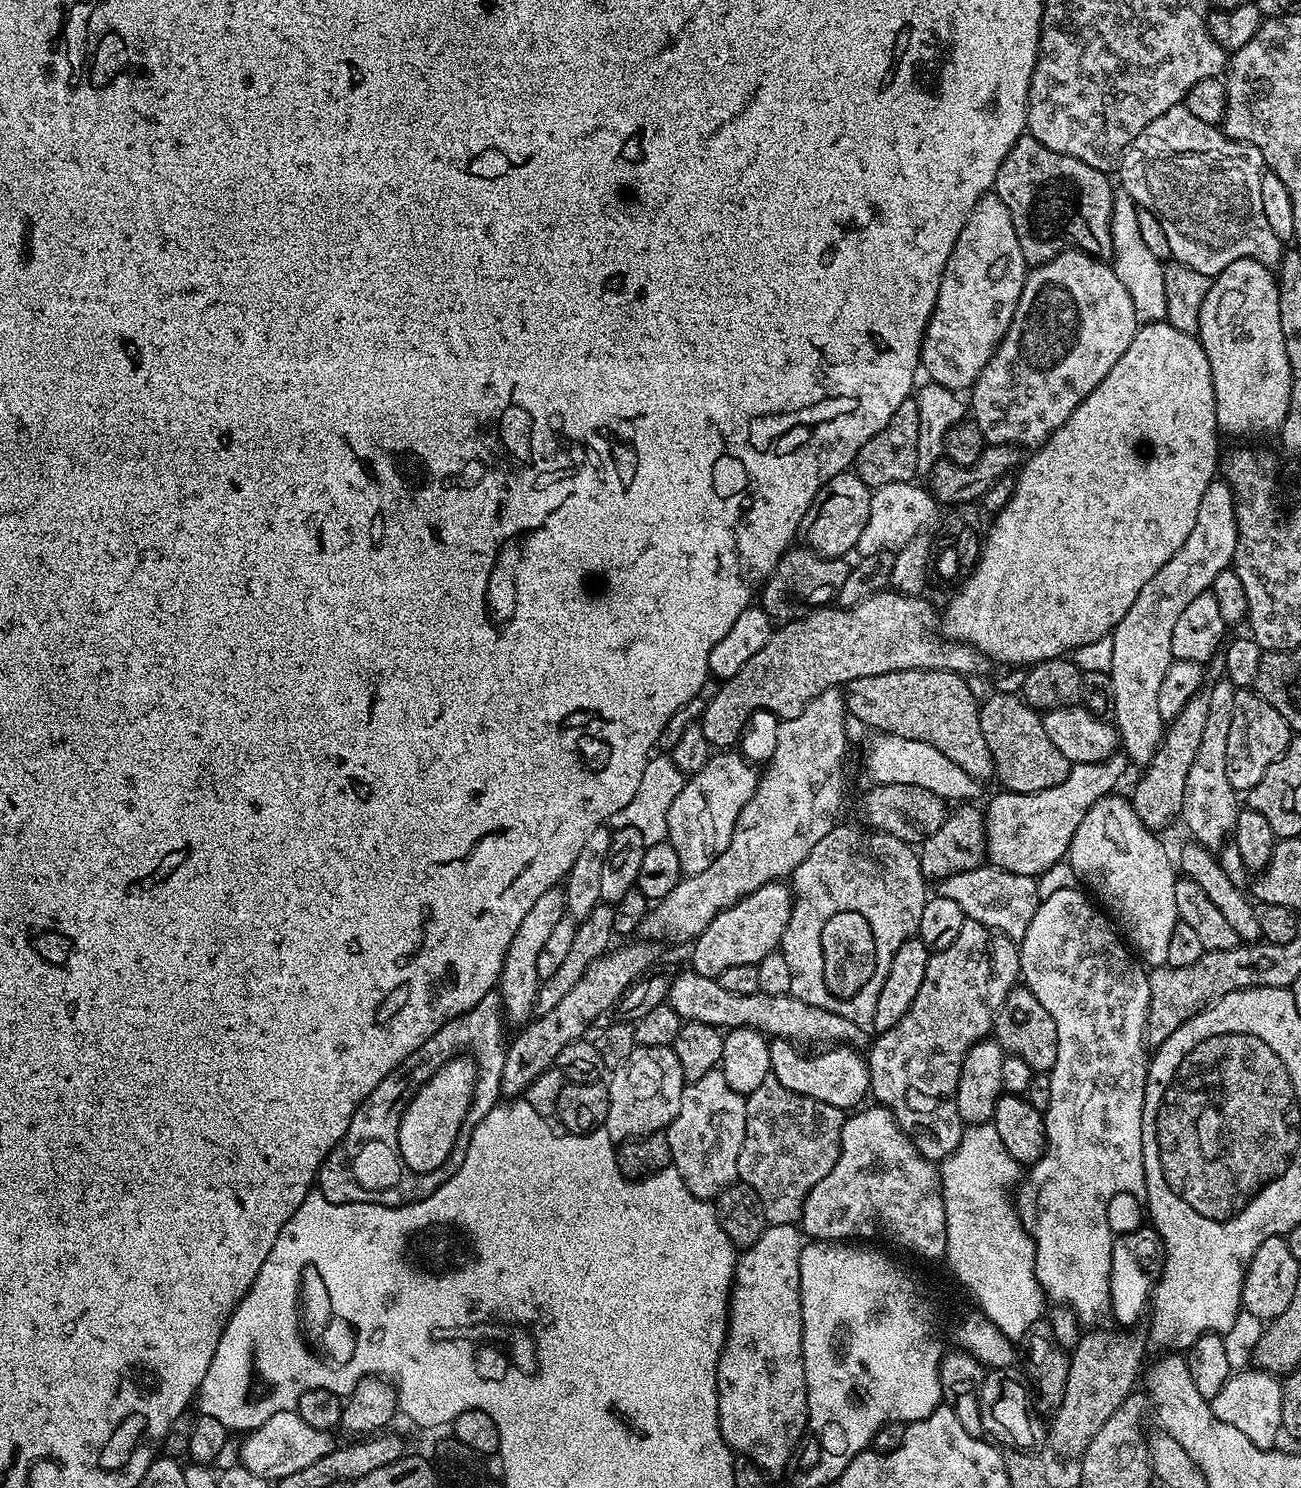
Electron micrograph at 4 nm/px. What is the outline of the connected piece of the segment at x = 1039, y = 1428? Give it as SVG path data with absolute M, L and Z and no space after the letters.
M1015 1367L997 1368L985 1375L980 1387L978 1410L982 1414L982 1426L985 1433L997 1445L1005 1449L1016 1449L1019 1452L1035 1453L1046 1444L1046 1424L1042 1421L1041 1413L1034 1407L1033 1397L1027 1383L1018 1375Z

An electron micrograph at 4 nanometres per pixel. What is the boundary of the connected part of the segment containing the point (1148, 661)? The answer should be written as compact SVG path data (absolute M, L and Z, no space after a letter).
M1217 478L1206 486L1206 494L1202 494L1202 502L1198 502L1198 518L1194 518L1190 538L1186 538L1174 558L1170 558L1170 562L1166 562L1166 566L1162 566L1162 570L1142 586L1138 598L1134 598L1134 606L1126 610L1126 618L1122 618L1110 634L1113 640L1110 671L1114 682L1112 716L1123 753L1133 765L1151 764L1164 740L1166 722L1162 714L1158 714L1158 690L1173 661L1170 638L1174 635L1178 617L1190 602L1194 602L1194 598L1198 598L1198 594L1209 591L1214 578L1231 565L1237 538L1232 491L1223 478Z

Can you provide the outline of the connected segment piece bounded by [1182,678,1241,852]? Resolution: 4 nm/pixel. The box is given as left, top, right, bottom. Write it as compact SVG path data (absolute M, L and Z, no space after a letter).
M1220 678L1213 688L1207 689L1210 698L1210 714L1206 714L1206 727L1202 733L1202 743L1198 754L1194 754L1194 763L1190 765L1190 774L1186 774L1184 791L1184 811L1182 821L1188 827L1193 841L1212 851L1219 851L1236 831L1236 819L1241 805L1236 804L1238 794L1226 778L1226 738L1230 734L1230 718L1234 714L1234 694L1237 688L1227 678Z

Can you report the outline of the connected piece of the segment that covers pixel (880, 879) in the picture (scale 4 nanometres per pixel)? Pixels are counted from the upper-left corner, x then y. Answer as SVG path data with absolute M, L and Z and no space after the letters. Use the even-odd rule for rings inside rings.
M837 824L793 870L790 887L794 897L792 913L790 922L786 922L786 932L782 934L778 950L785 956L787 967L790 969L791 996L810 1006L830 1010L855 1024L867 1025L874 1014L874 1006L878 1006L878 994L882 990L882 982L886 982L886 973L890 970L892 956L898 954L898 946L902 946L902 942L911 940L917 935L918 922L922 922L922 906L930 895L929 885L920 869L917 849L885 832L864 828L860 830ZM839 912L863 912L866 922L870 922L870 930L876 939L876 965L874 974L870 974L870 982L866 982L858 994L843 998L834 996L826 986L822 958L822 926L826 926L826 922L830 922L830 918L834 918L834 914Z

